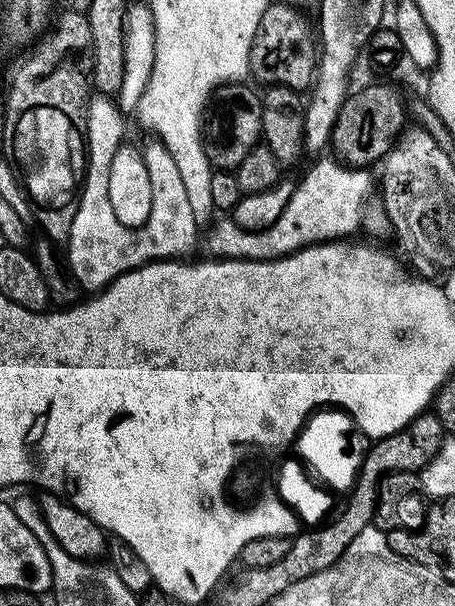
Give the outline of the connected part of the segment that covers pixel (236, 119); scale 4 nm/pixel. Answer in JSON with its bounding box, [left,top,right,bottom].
[201,84,262,171]

